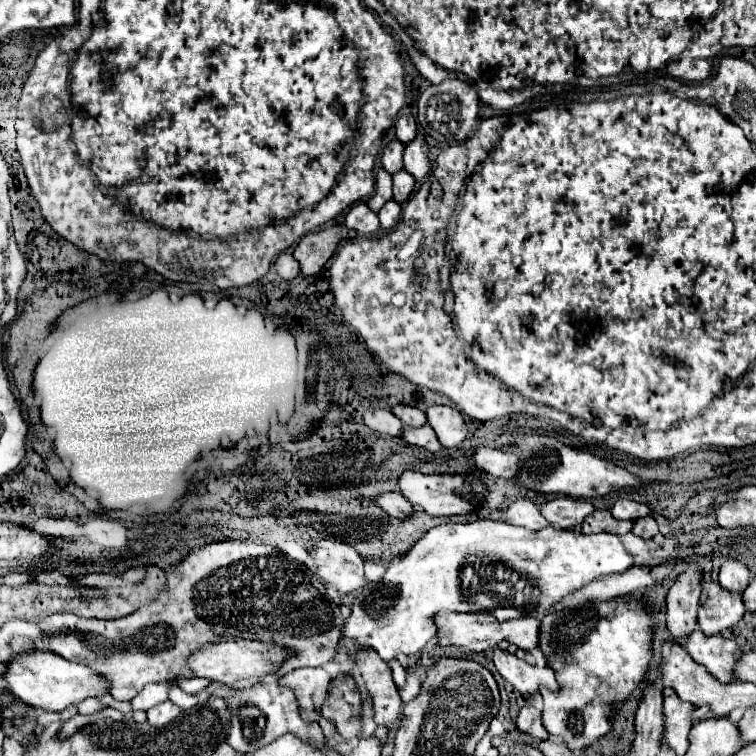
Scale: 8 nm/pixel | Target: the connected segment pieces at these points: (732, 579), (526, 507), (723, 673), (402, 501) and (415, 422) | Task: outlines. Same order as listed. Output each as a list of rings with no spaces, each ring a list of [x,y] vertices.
[[[724,559],[720,573],[718,573],[718,583],[726,591],[744,593],[744,589],[750,583],[750,571],[746,565],[742,565],[736,559]]]
[[[518,499],[506,509],[506,521],[510,525],[520,525],[530,531],[538,531],[542,527],[548,527],[550,523],[542,517],[540,507],[532,503],[530,499]]]
[[[694,631],[686,639],[684,647],[686,647],[688,655],[696,663],[710,669],[710,673],[714,673],[714,677],[718,677],[718,681],[730,683],[736,679],[734,667],[742,653],[734,639],[726,639],[722,635],[706,637],[702,631]]]
[[[384,493],[378,497],[378,505],[396,519],[408,519],[414,515],[414,507],[400,493]]]
[[[398,405],[392,409],[392,413],[408,427],[424,427],[428,423],[426,413],[416,407],[410,407],[410,405]]]

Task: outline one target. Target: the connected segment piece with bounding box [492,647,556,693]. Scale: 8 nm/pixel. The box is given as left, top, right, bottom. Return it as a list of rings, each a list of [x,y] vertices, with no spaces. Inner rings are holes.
[[[500,647],[492,649],[492,661],[502,679],[506,679],[520,693],[534,693],[540,685],[556,689],[554,673],[548,667],[532,667],[516,655],[502,651]]]

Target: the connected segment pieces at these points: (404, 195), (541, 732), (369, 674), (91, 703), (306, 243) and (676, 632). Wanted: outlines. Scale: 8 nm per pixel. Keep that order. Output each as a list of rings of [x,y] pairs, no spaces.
[[[402,169],[402,173],[396,173],[394,177],[394,201],[396,203],[404,203],[404,201],[408,201],[408,197],[410,197],[410,193],[412,193],[412,189],[414,189],[414,177],[410,177],[410,173],[406,173],[404,169]]]
[[[526,705],[520,709],[520,715],[516,719],[516,727],[522,733],[528,733],[532,739],[540,739],[540,741],[548,739],[548,731],[542,725],[540,709],[536,709],[534,705]]]
[[[366,653],[366,657],[362,657],[362,661],[358,663],[362,679],[366,683],[368,693],[372,695],[374,701],[374,721],[378,725],[388,727],[388,731],[394,727],[394,721],[400,713],[400,695],[398,689],[392,681],[392,673],[388,665],[382,665],[382,661],[378,661],[378,657],[374,657],[374,653]]]
[[[86,699],[86,701],[82,701],[82,703],[78,705],[78,711],[80,711],[82,715],[96,713],[96,711],[102,711],[102,709],[106,709],[106,705],[104,705],[102,701],[98,701],[98,699]]]
[[[334,225],[302,237],[298,247],[294,249],[294,257],[300,261],[302,275],[318,275],[328,263],[328,259],[334,255],[336,247],[342,241],[354,239],[354,237],[356,233],[346,229],[344,225]]]
[[[694,561],[688,563],[688,569],[678,577],[678,581],[670,587],[666,597],[666,625],[670,631],[672,643],[682,643],[696,629],[696,611],[700,599],[700,581],[702,573]]]

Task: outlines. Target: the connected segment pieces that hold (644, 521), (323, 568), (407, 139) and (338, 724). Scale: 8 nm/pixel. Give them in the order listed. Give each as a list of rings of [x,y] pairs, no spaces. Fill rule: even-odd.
[[[642,517],[638,521],[634,521],[634,529],[632,529],[634,535],[642,537],[642,539],[652,539],[656,533],[658,533],[658,525],[654,521],[654,517]]]
[[[322,541],[310,555],[318,573],[342,593],[352,593],[368,583],[364,577],[364,559],[348,543]]]
[[[400,115],[396,121],[396,139],[402,145],[408,145],[414,141],[414,137],[418,135],[418,127],[412,115]]]
[[[342,681],[342,685],[334,685],[334,689],[328,691],[328,697],[322,705],[322,717],[332,721],[336,733],[346,741],[362,733],[360,711],[362,711],[362,701],[356,685],[354,689],[350,689],[350,681]]]

